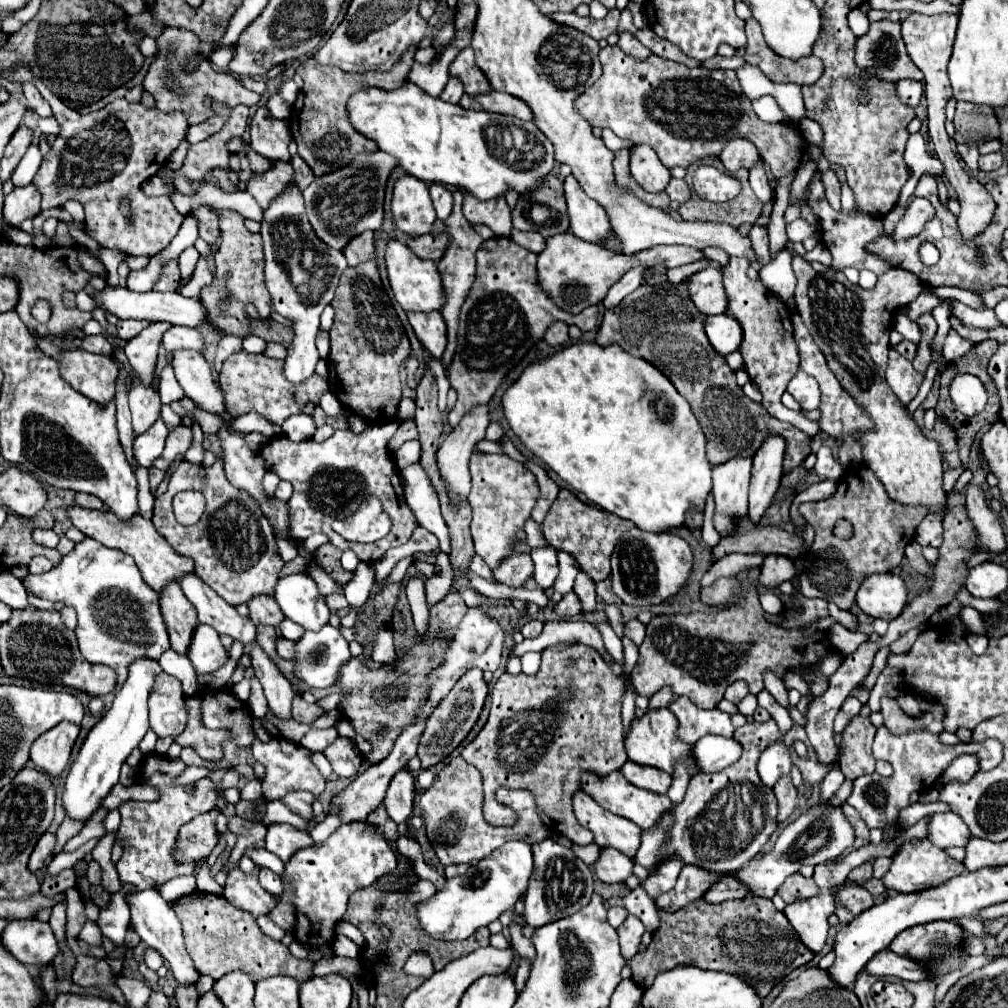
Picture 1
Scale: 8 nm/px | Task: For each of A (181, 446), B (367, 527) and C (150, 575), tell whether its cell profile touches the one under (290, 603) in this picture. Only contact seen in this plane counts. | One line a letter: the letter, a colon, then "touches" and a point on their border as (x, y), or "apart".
A: apart
B: apart
C: apart

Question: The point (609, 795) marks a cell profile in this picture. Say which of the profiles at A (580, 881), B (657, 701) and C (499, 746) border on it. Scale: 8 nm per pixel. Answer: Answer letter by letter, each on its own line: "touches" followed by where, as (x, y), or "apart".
A: apart
B: apart
C: touches (594, 775)

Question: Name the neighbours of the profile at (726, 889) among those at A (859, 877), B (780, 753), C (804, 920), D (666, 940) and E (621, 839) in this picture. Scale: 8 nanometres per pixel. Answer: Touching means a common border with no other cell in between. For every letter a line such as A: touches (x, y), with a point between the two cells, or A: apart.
A: apart
B: apart
C: apart
D: touches (722, 901)
E: apart

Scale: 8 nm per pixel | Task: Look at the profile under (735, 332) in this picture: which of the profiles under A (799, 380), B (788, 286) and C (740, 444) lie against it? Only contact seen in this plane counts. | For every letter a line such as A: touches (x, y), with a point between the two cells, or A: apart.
A: apart
B: apart
C: touches (709, 341)

